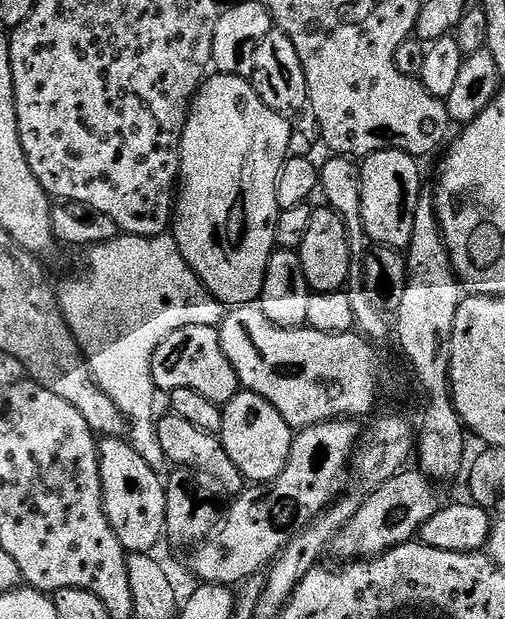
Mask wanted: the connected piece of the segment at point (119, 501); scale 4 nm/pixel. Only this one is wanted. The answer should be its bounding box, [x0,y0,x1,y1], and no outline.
[99,436,167,554]

